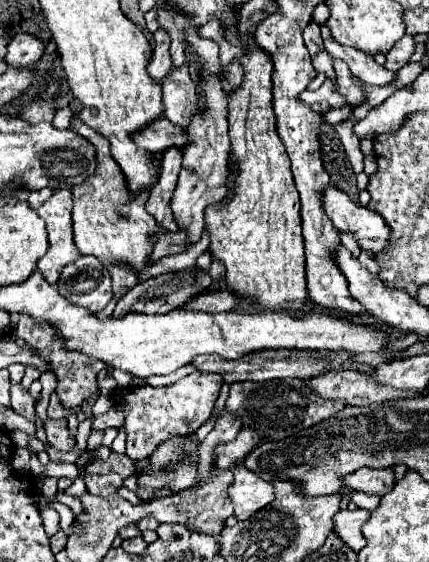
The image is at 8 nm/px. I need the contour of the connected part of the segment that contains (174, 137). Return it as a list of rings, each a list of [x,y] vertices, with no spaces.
[[[167,119],[151,121],[147,127],[135,131],[131,139],[137,143],[137,147],[143,147],[155,155],[163,153],[167,147],[185,147],[189,143],[187,133]]]

